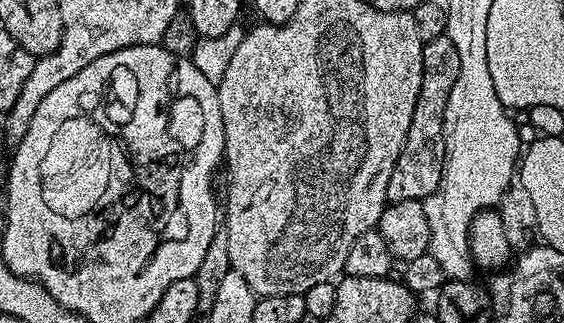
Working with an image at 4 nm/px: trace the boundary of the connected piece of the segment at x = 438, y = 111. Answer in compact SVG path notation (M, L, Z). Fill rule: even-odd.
M447 34L438 36L438 40L424 43L422 88L418 88L418 100L414 100L414 116L410 116L410 132L406 132L404 147L402 152L398 152L394 172L390 172L390 184L386 184L389 202L402 200L423 202L440 187L444 171L446 104L450 104L450 92L454 88L454 80L458 80L461 68L462 60L458 60L458 48L454 48L454 40L450 40Z

